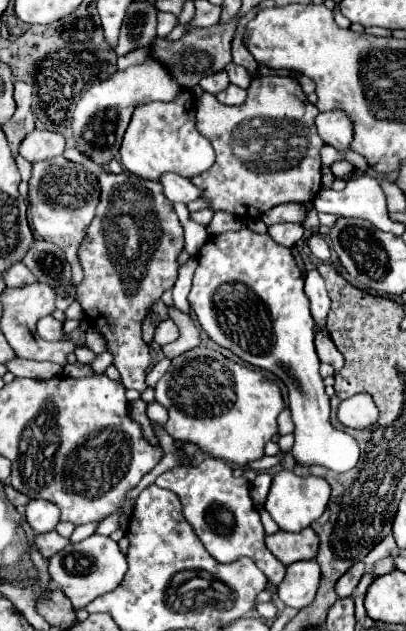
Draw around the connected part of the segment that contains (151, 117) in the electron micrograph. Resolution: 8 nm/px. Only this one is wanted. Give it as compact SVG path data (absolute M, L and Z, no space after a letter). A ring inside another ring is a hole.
M181 90L173 102L149 102L135 108L121 144L121 164L129 172L145 180L159 180L163 172L191 178L205 172L213 162L215 152L211 144L195 128L195 102L187 90Z

